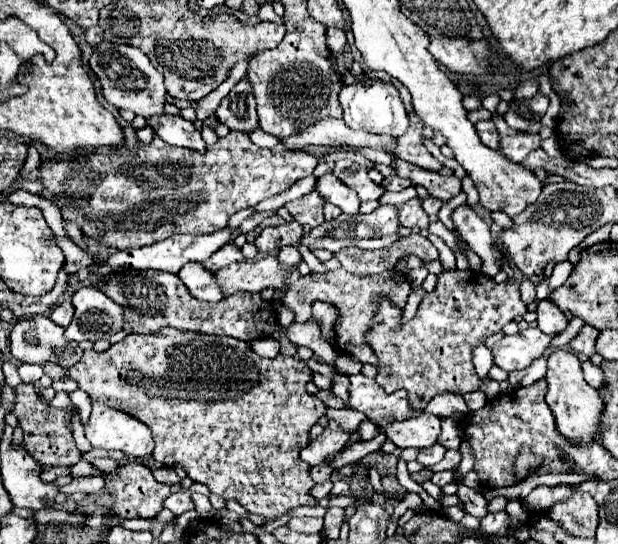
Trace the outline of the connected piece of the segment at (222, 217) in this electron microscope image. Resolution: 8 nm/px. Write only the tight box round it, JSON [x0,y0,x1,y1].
[37,130,319,250]

